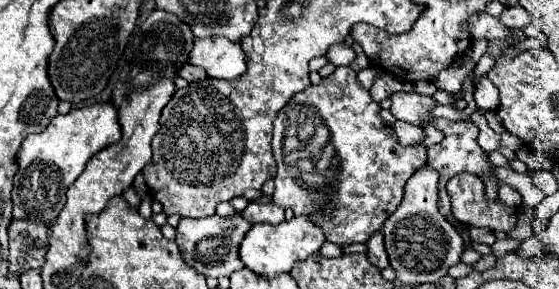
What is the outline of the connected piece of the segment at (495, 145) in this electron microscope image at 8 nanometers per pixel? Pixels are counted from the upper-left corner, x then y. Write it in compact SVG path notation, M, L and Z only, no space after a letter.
M474 109L474 113L470 115L472 121L478 123L478 129L480 129L480 135L478 135L478 145L484 149L484 151L500 151L500 135L488 125L486 117L484 117L484 111L482 109Z

